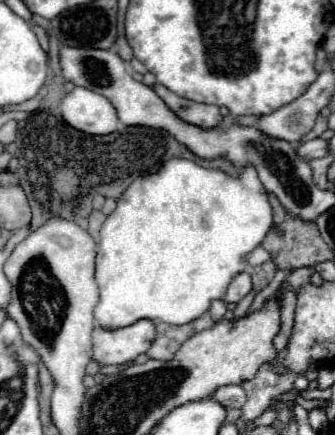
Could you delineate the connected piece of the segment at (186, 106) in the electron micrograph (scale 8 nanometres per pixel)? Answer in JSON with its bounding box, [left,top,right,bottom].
[154,85,222,129]

